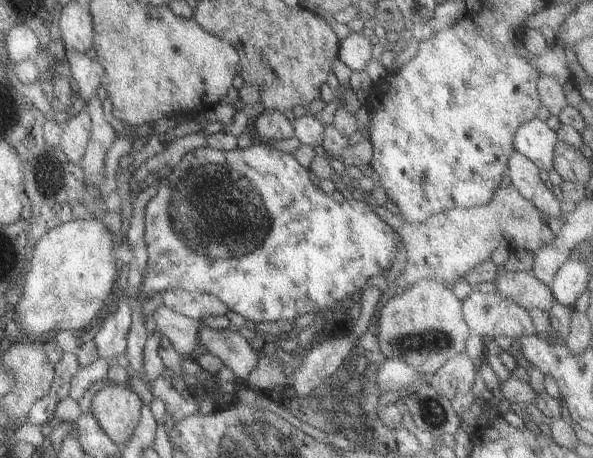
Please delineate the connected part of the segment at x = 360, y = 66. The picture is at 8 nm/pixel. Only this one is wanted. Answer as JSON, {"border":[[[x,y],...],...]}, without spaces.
{"border":[[[367,31],[352,32],[339,41],[338,59],[352,72],[365,71],[366,62],[372,57],[372,36]]]}

